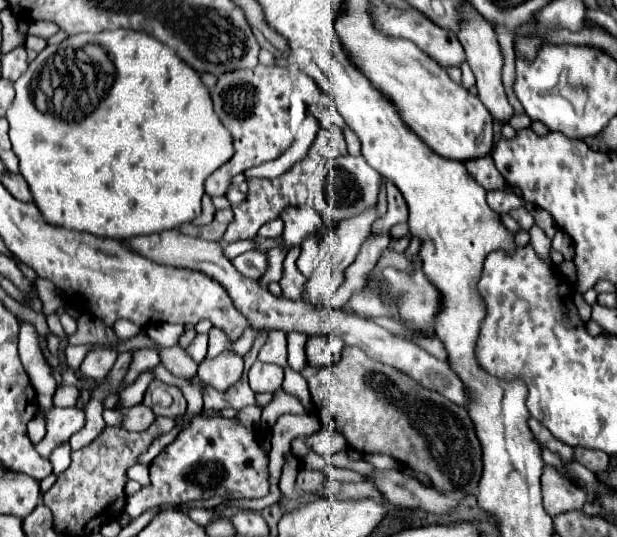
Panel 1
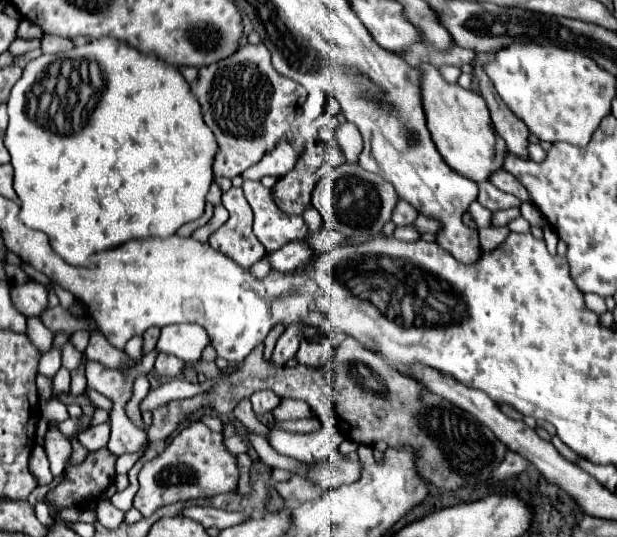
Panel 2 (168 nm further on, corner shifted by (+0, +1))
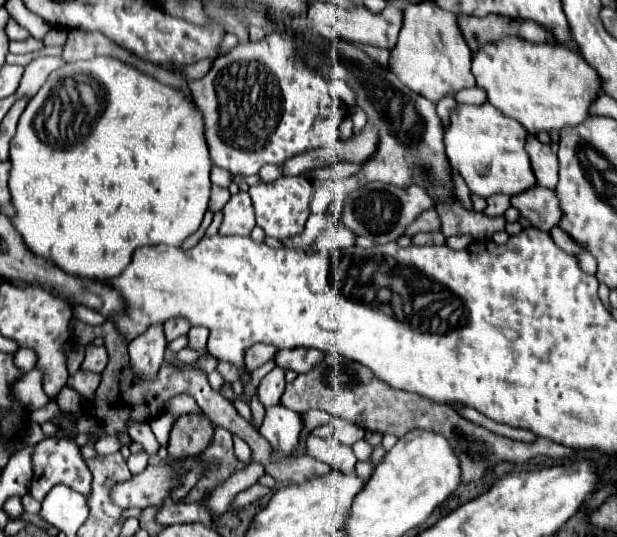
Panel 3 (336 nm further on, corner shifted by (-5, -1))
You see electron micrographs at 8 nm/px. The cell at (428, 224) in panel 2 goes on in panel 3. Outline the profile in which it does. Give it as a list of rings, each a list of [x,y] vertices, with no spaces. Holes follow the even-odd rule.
[[[460,203],[436,205],[440,217],[440,231],[444,237],[472,235],[476,239],[492,237],[494,231],[502,231],[506,225],[504,217],[486,217],[486,213],[466,211]]]

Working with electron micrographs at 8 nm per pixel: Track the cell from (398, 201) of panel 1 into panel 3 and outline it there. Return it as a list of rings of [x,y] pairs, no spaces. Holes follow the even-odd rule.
[[[426,209],[426,213],[418,215],[416,221],[412,221],[412,225],[406,227],[406,235],[414,235],[420,231],[438,231],[440,227],[440,219],[436,209]]]

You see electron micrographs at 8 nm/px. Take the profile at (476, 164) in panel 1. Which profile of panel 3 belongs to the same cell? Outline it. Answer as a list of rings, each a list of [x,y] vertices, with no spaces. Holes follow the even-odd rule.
[[[534,185],[526,189],[526,193],[516,193],[510,199],[512,207],[516,207],[522,213],[522,217],[530,219],[532,225],[542,231],[550,231],[560,221],[562,211],[558,207],[554,191],[542,185]]]

